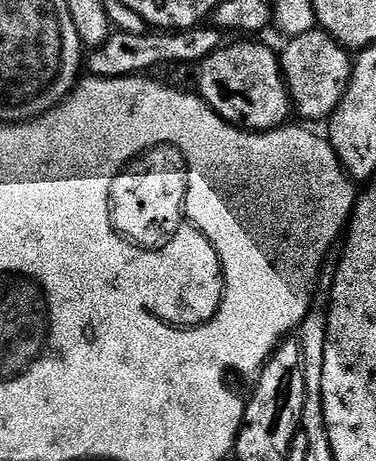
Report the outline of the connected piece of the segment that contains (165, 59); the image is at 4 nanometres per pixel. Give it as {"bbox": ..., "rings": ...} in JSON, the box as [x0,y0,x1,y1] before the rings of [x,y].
{"bbox":[86,27,225,77],"rings":[[[215,27],[149,31],[142,35],[114,31],[106,39],[106,43],[102,43],[102,47],[87,54],[86,69],[93,77],[134,77],[147,74],[152,71],[148,69],[156,69],[159,65],[188,67],[191,66],[191,61],[199,63],[206,60],[215,49],[222,48],[225,43],[225,34]]]}

